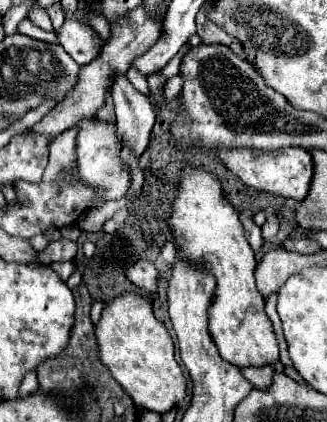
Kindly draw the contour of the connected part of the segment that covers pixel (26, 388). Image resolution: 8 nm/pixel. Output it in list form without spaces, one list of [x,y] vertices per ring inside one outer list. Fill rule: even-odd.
[[[29,371],[23,381],[21,381],[21,387],[19,387],[19,397],[25,397],[33,391],[39,389],[39,381],[37,381],[37,371]]]

